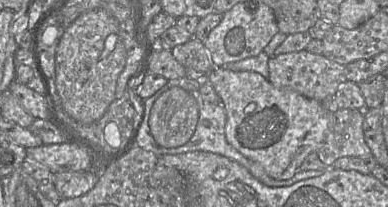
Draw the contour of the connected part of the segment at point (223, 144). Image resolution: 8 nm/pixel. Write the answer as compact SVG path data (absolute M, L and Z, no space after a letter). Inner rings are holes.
M188 77L171 79L168 80L166 85L159 89L153 96L147 98L144 101L143 120L138 129L135 145L150 151L157 156L182 154L191 151L215 153L238 162L244 166L257 180L270 187L291 186L299 181L318 177L326 171L334 169L334 166L326 166L326 168L320 170L298 171L290 179L277 180L271 178L265 173L260 165L243 156L227 142L225 134L227 115L224 106L222 105L221 101L218 104L204 101L200 94L200 85L201 80L194 80Z

